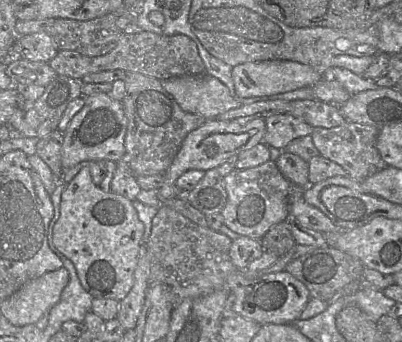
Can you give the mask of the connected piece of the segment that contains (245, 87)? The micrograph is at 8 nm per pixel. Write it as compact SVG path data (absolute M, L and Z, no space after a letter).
M268 60L236 65L232 69L232 78L237 95L249 98L311 88L322 76L299 62Z

